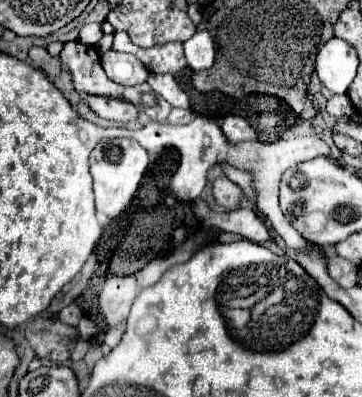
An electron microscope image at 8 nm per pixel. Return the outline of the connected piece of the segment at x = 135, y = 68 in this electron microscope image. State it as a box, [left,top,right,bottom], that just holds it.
[102,50,148,86]

